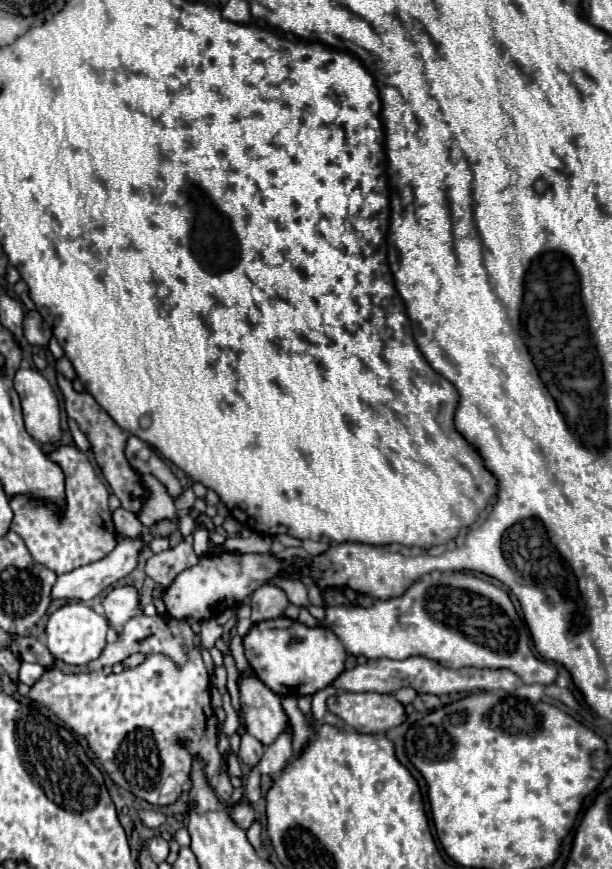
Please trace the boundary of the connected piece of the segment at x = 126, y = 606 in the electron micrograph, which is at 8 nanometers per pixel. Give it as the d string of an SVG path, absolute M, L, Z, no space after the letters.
M132 586L114 588L106 594L106 598L102 600L102 606L110 624L116 628L116 632L120 632L122 626L140 612L138 592Z

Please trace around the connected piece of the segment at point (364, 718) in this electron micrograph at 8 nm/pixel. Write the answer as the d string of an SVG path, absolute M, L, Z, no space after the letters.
M338 692L328 698L328 710L360 734L384 734L406 720L404 706L378 692Z

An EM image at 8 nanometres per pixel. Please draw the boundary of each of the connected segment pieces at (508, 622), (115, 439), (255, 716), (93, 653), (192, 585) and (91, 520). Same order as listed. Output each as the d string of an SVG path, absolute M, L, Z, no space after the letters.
M446 572L446 574L428 574L416 584L412 584L402 596L388 600L374 600L372 606L328 606L326 616L320 622L324 628L330 628L346 646L348 654L366 656L366 658L390 658L390 660L406 660L410 656L424 656L434 662L440 662L446 668L508 668L518 674L524 684L554 684L558 678L558 670L554 662L538 660L530 648L530 632L526 624L520 620L510 596L476 576L468 576L462 572Z
M56 372L58 376L58 386L64 394L64 402L66 402L66 414L68 418L76 420L78 428L88 436L90 444L92 444L92 450L94 450L94 456L96 456L96 462L104 474L104 478L108 480L110 488L114 490L114 494L118 496L118 500L122 502L122 508L138 514L140 508L142 508L142 502L144 502L144 496L146 496L146 488L140 484L140 476L138 472L134 472L130 468L130 464L126 462L124 458L124 446L126 446L126 440L128 440L128 432L122 430L118 424L114 424L114 420L108 416L108 412L94 400L94 396L82 396L74 390L72 382L66 380L60 372Z
M240 676L238 686L248 734L252 734L264 746L270 746L280 734L292 732L292 724L280 704L278 694L270 692L270 688L266 688L258 678Z
M70 602L62 608L58 608L54 614L48 618L46 626L46 636L48 636L48 650L52 652L54 658L64 660L66 664L88 664L96 660L106 646L106 618L88 608L82 602Z
M218 552L214 556L200 558L196 566L184 570L164 592L164 604L168 608L168 614L174 618L216 618L220 612L224 612L224 608L238 608L246 596L250 596L258 586L266 584L270 578L278 576L280 568L284 566L284 562L272 558L270 554Z
M60 446L56 452L48 456L54 462L58 462L66 474L68 506L66 506L64 516L58 518L54 512L54 506L32 502L24 496L18 496L10 500L10 506L14 512L14 520L10 528L18 536L22 536L22 540L26 542L36 562L40 562L42 566L58 574L64 574L64 572L72 572L74 568L80 568L80 566L92 564L94 560L104 558L108 552L114 550L114 546L120 540L120 534L114 528L112 512L108 508L108 490L96 476L86 454L72 446Z

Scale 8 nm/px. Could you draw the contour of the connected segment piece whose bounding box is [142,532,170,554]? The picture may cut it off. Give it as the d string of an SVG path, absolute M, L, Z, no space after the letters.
M142 532L142 536L146 536L146 542L148 542L146 550L150 550L150 552L156 552L158 554L158 552L164 552L166 548L170 548L170 544L168 544L166 538L154 538L148 532Z

